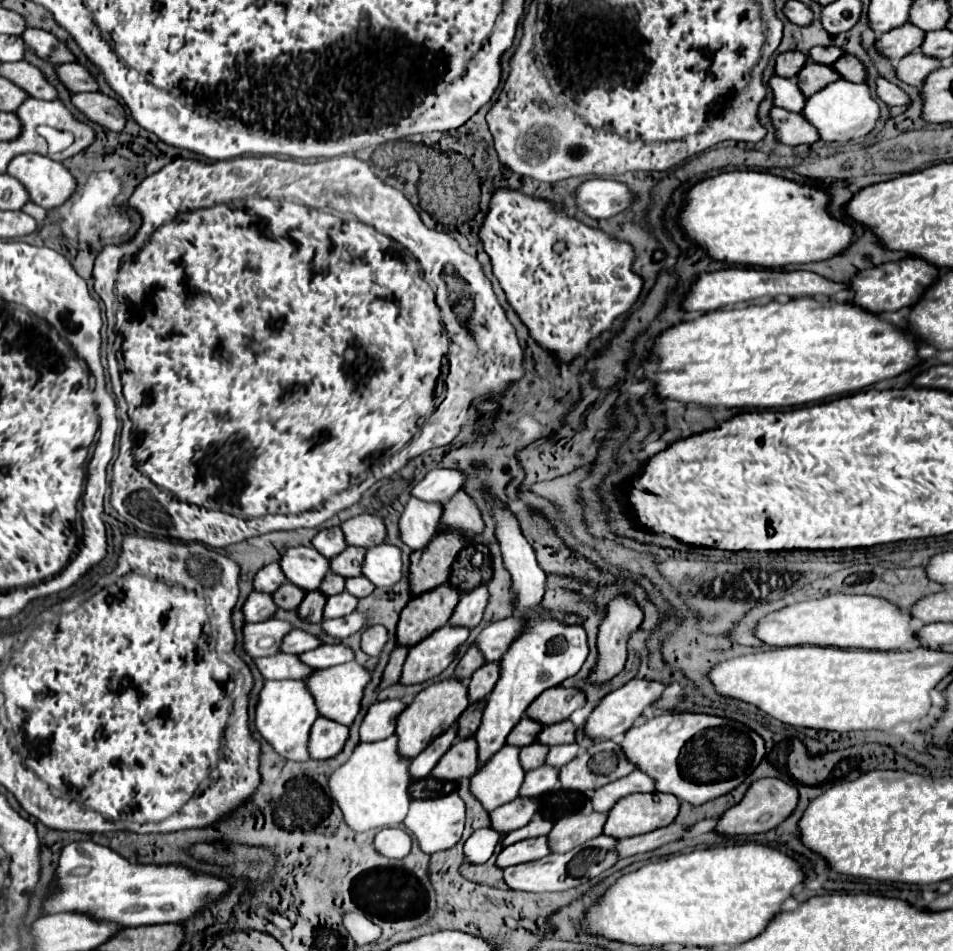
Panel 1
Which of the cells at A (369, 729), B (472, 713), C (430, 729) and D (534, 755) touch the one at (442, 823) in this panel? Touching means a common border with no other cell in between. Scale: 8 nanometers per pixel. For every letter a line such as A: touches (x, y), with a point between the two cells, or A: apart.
A: apart
B: apart
C: apart
D: apart

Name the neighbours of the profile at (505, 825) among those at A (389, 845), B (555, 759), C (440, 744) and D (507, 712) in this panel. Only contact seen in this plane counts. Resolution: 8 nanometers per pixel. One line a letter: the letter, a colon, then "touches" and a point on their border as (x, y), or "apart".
A: apart
B: apart
C: apart
D: apart

